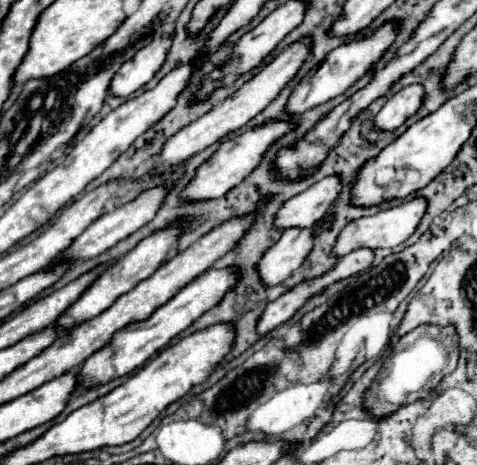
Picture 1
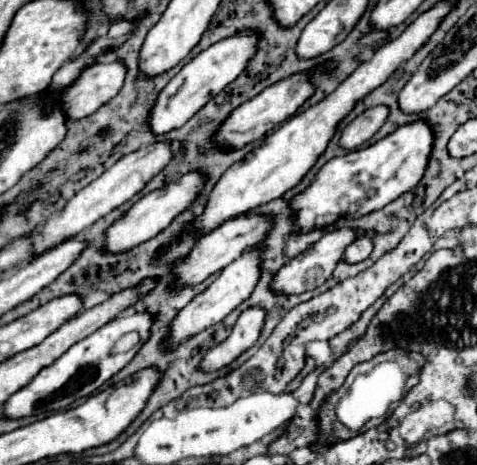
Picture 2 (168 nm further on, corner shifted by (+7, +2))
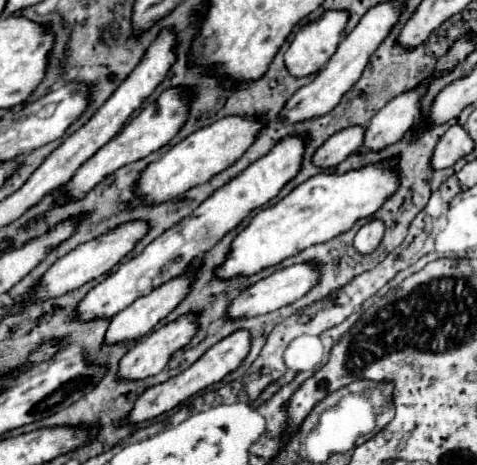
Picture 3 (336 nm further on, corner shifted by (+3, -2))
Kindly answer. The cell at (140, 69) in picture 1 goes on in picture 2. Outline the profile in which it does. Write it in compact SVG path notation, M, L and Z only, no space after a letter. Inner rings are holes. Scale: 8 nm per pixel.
M121 59L87 67L81 77L63 91L61 97L61 105L67 111L69 121L83 119L95 113L107 101L111 101L121 91L125 75L127 65Z

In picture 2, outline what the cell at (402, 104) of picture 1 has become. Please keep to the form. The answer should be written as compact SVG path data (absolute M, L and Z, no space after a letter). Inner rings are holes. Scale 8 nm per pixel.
M377 105L377 107L363 111L363 115L359 115L355 121L351 121L343 129L341 147L357 149L359 145L369 141L383 127L387 117L389 117L389 107L385 107L385 105Z

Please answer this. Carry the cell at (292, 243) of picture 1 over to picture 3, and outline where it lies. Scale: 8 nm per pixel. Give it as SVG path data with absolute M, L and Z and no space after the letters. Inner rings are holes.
M183 315L179 317L177 321L173 323L167 323L165 327L145 335L145 339L137 341L135 347L131 347L125 357L119 361L119 369L117 369L117 377L123 379L123 381L137 381L137 379L145 379L145 377L151 377L151 375L157 375L163 371L163 367L167 365L169 357L183 349L191 337L195 335L195 329L197 329L197 317L195 315Z

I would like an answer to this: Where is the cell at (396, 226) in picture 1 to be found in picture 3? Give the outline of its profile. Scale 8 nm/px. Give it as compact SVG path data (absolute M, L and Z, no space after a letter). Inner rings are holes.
M301 263L301 265L291 265L287 269L275 271L273 275L257 281L255 285L247 287L245 291L241 291L227 307L227 319L249 319L249 317L257 317L275 309L281 309L283 305L289 305L293 301L297 301L299 297L307 295L315 283L319 281L319 267L309 265L309 263Z

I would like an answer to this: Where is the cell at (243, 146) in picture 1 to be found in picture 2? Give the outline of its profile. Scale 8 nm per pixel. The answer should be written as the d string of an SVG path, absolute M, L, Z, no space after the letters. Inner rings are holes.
M189 171L189 173L181 175L181 179L177 179L177 183L169 183L157 191L151 191L149 195L139 199L121 219L117 219L107 229L105 249L111 253L123 253L123 251L137 247L139 243L149 241L159 231L163 231L181 211L185 211L189 207L189 203L193 203L193 199L197 199L197 191L201 191L203 185L205 185L205 175L197 175L197 171Z

